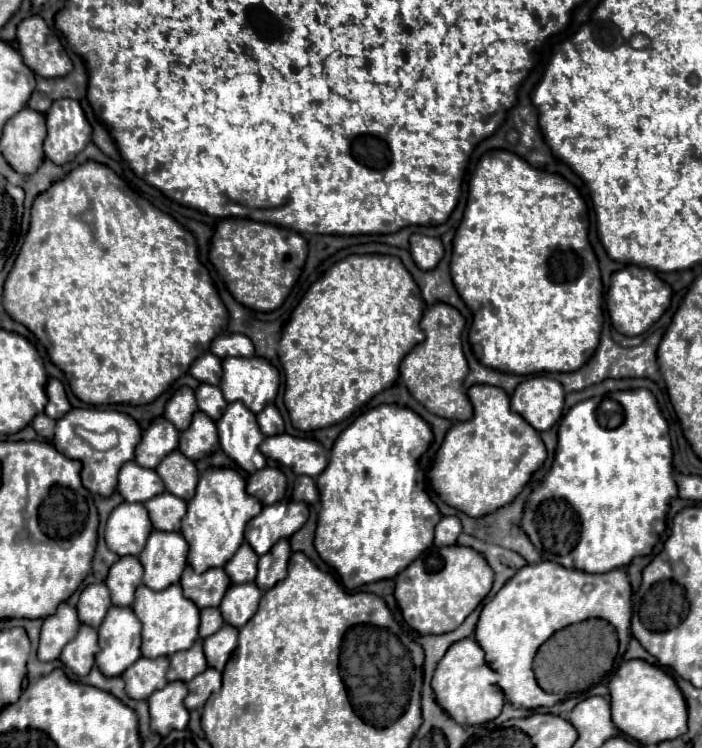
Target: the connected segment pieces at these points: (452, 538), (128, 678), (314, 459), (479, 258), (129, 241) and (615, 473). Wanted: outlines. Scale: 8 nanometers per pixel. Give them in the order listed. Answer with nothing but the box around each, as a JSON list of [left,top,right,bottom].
[[434,515,462,545],[122,657,168,699],[260,433,328,477],[450,150,602,375],[2,161,228,405],[522,389,678,573]]

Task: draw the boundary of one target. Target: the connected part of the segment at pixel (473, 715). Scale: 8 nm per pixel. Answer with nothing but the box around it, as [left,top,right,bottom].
[432,637,504,725]

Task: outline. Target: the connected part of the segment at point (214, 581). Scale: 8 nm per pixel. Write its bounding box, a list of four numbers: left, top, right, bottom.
[180,567,230,609]

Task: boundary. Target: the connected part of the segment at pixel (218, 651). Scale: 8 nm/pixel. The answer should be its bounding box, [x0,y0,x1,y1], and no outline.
[202,623,238,671]

